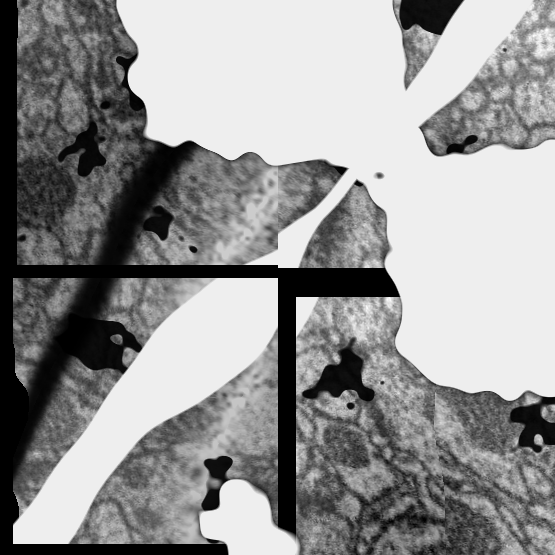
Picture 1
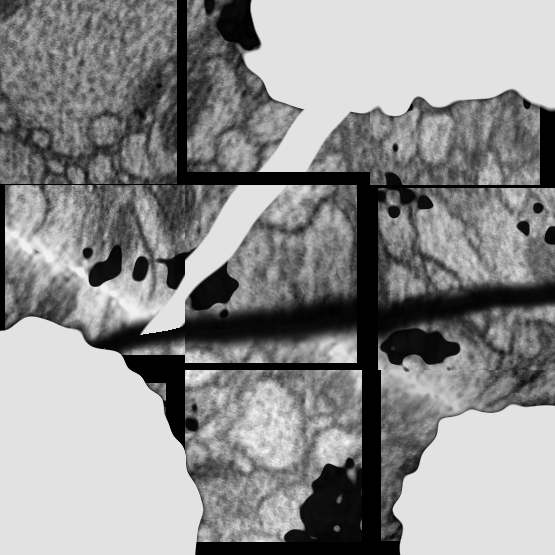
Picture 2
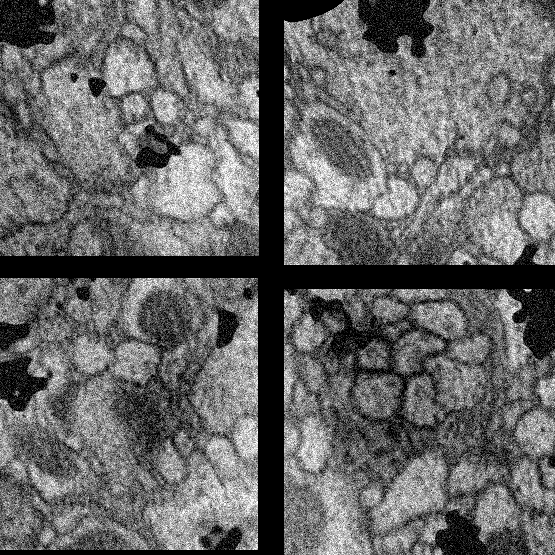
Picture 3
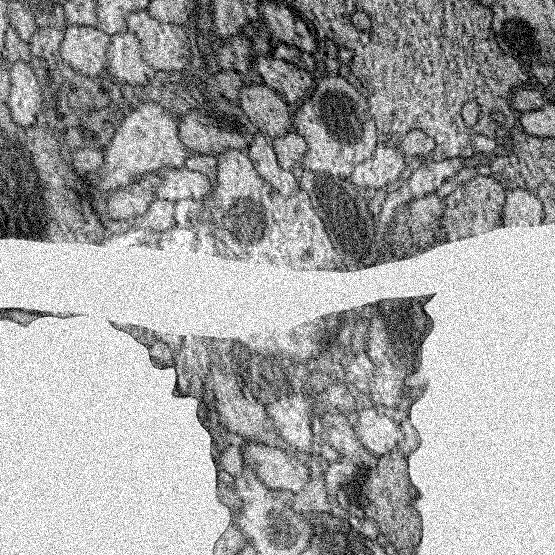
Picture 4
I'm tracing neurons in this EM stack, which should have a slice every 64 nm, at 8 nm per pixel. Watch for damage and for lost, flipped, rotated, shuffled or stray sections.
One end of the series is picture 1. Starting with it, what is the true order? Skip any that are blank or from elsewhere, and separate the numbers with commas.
1, 2, 3, 4

